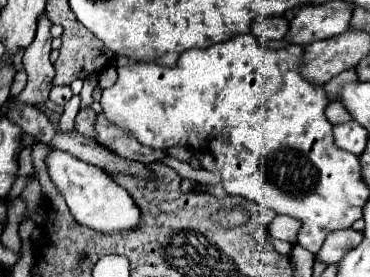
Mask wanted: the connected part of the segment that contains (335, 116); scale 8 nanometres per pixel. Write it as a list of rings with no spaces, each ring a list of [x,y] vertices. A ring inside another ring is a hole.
[[[331,102],[327,106],[325,114],[327,114],[329,122],[333,122],[333,124],[343,124],[343,122],[351,122],[353,120],[353,116],[347,112],[347,108],[341,102]]]

